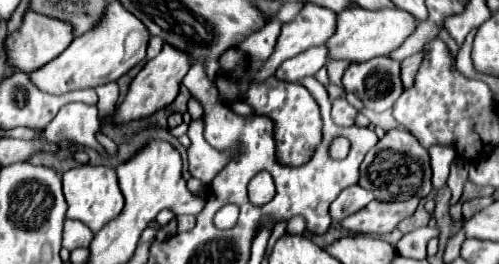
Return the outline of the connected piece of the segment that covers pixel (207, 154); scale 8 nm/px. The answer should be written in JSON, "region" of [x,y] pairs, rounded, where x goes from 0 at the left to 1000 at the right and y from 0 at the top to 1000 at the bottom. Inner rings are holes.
{"region":[[[407,447],[387,455],[379,470],[375,508],[383,523],[383,553],[375,561],[375,591],[379,591],[379,652],[403,689],[419,697],[431,674],[431,659],[463,606],[471,576],[465,568],[435,576],[431,561],[423,561],[407,523],[407,477],[411,477]]]}

